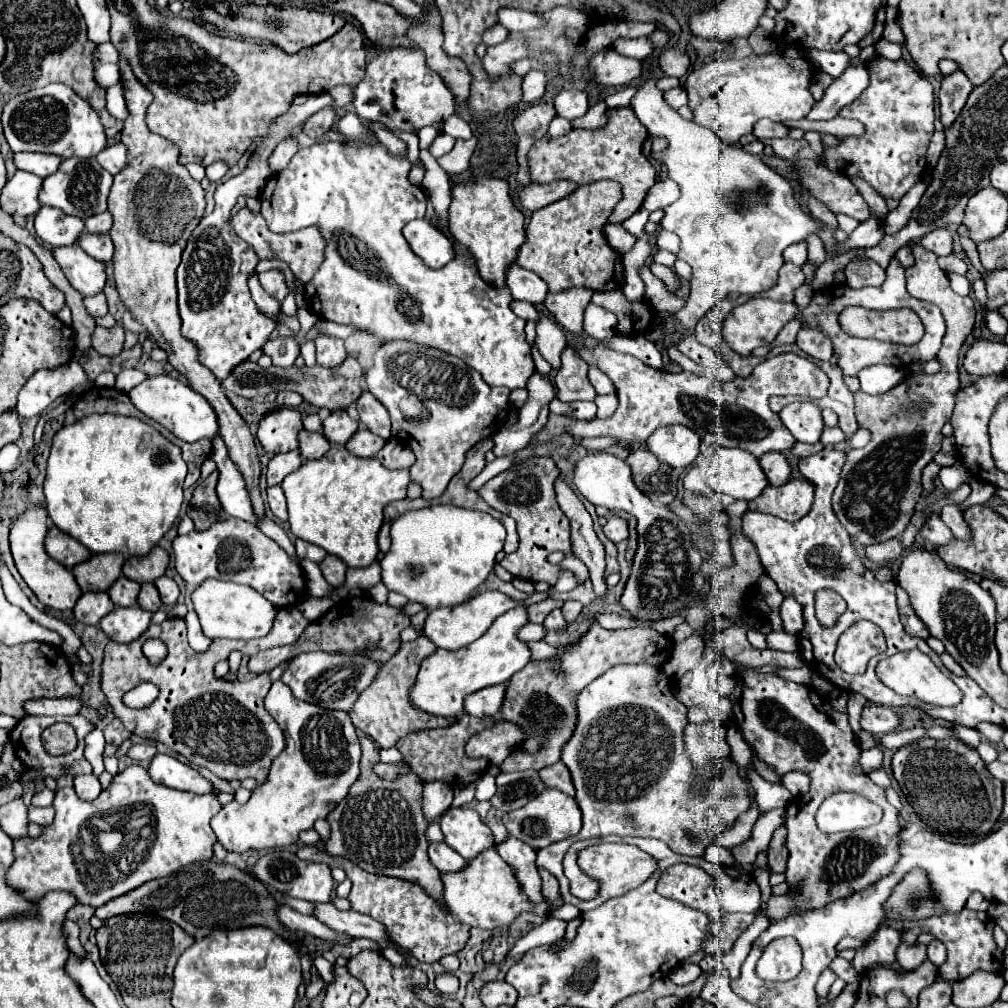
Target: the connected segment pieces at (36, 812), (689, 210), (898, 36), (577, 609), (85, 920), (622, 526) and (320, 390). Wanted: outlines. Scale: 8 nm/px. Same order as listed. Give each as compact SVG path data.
M30 805L28 807L28 818L31 822L35 822L35 824L43 824L43 826L47 826L47 824L53 822L53 818L55 818L55 810L52 806L39 808Z
M653 80L643 82L643 86L631 98L631 108L637 114L639 122L649 130L649 134L667 138L667 149L662 152L651 151L649 157L665 164L669 178L675 180L681 188L681 196L663 208L665 216L659 224L661 228L671 230L681 238L677 258L685 260L691 266L691 292L687 304L675 312L677 330L691 330L711 306L729 294L761 294L771 290L777 284L777 272L783 264L783 250L789 244L805 240L809 234L817 234L823 224L801 210L799 202L795 200L793 186L783 176L765 166L759 156L747 154L741 150L741 146L725 146L717 140L717 136L713 136L713 132L707 132L695 122L683 120L671 106L667 106L661 90L655 88Z
M897 21L896 25L885 26L882 37L891 42L899 43L900 45L905 43L904 34Z
M567 600L565 604L563 604L563 616L565 616L565 620L569 620L569 622L575 622L577 620L577 616L581 614L581 610L583 610L583 604L581 602L577 602L577 600Z
M75 904L75 906L65 914L67 920L73 920L73 922L79 924L79 928L81 928L81 944L85 944L87 938L89 938L89 934L91 934L89 918L91 918L93 914L95 914L95 908L89 908L89 906L85 906L85 904Z
M609 516L607 524L603 526L603 532L609 540L613 540L615 544L621 542L621 540L627 540L629 538L629 526L627 526L627 520L621 518L621 516Z
M347 358L341 368L321 368L321 366L313 366L313 368L303 368L303 370L295 370L293 368L277 368L277 366L269 366L269 368L261 368L255 362L245 360L245 364L239 364L233 372L233 376L227 376L223 380L223 388L229 392L235 392L243 398L255 398L255 396L265 396L271 392L279 392L279 390L293 390L299 392L309 404L319 406L319 408L327 408L327 410L345 410L349 404L357 402L357 398L363 392L363 368L359 366L359 362L355 358Z

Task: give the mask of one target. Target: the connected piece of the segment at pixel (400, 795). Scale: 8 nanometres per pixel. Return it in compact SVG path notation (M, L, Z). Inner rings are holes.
M361 736L361 746L363 746L361 776L349 788L345 800L327 816L327 822L331 824L331 838L325 844L327 852L331 856L347 858L371 874L383 874L415 882L431 898L445 906L441 874L433 868L427 856L429 846L425 840L427 822L421 812L423 782L413 772L399 780L379 778L373 772L373 766L379 762L379 748L371 746L369 736Z

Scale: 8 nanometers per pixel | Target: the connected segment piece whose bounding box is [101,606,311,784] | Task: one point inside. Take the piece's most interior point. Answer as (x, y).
(223, 726)

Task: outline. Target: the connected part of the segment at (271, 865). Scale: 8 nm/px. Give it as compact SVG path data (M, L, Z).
M269 852L265 854L257 864L255 864L255 874L257 878L267 884L269 888L273 888L275 892L281 894L289 894L293 898L301 898L301 900L309 900L309 902L331 902L339 910L350 910L351 903L347 898L331 898L333 892L333 878L331 869L325 864L307 864L303 860L299 860L297 856L293 856L291 852Z

